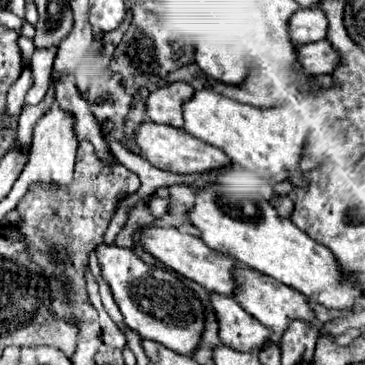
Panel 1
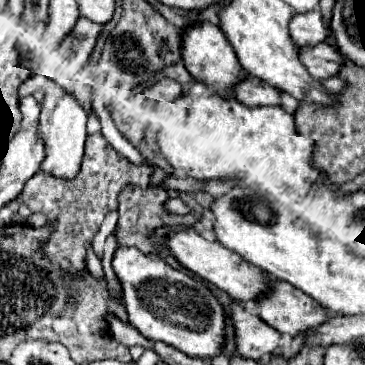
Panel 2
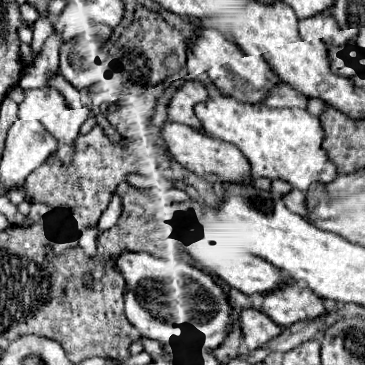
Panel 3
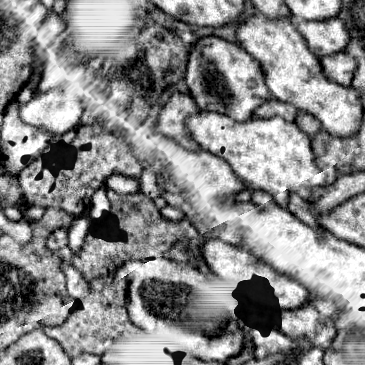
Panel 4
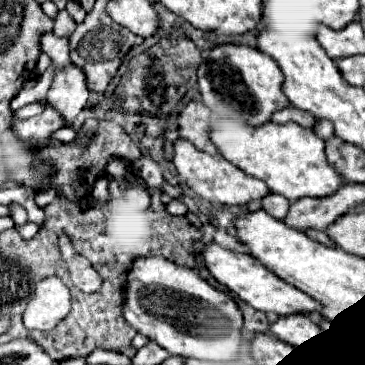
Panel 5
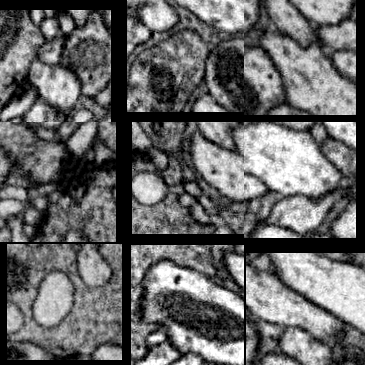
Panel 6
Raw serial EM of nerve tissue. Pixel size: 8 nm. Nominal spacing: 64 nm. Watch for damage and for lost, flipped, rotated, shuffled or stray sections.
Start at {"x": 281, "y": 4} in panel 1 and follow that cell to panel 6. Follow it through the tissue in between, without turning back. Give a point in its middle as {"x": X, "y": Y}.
{"x": 311, "y": 83}

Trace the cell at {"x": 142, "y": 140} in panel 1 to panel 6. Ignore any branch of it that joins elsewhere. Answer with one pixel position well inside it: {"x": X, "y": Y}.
{"x": 235, "y": 178}

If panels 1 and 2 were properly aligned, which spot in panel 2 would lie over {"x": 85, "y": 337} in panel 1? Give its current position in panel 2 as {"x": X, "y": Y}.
{"x": 93, "y": 336}

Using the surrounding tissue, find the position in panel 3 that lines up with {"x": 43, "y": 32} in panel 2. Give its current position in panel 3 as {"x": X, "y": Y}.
{"x": 50, "y": 41}

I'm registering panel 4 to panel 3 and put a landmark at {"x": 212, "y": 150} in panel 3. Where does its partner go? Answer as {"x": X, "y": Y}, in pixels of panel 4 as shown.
{"x": 192, "y": 159}

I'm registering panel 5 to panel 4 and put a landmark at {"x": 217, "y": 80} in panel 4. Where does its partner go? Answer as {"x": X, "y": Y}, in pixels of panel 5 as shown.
{"x": 228, "y": 81}

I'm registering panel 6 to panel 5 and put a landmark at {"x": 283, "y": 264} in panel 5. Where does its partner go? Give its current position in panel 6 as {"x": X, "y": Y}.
{"x": 285, "y": 273}

